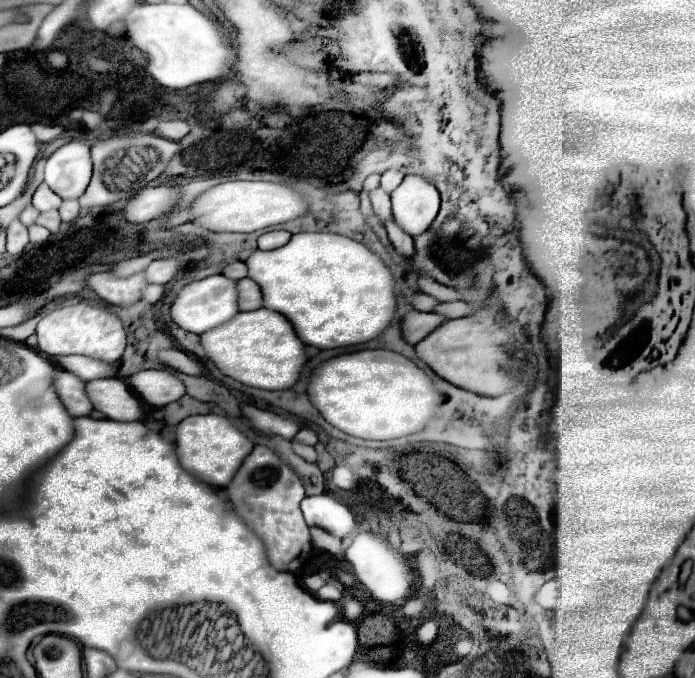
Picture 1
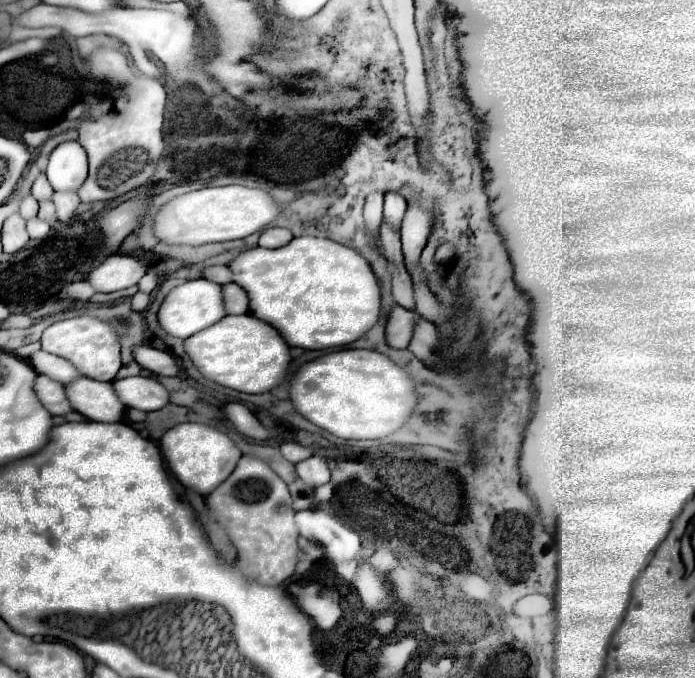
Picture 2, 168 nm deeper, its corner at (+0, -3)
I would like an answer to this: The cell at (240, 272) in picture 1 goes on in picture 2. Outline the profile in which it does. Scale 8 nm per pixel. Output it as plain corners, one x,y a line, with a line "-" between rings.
210,266
206,270
202,270
202,278
216,282
216,284
228,284
232,282
232,272
228,270
228,266

